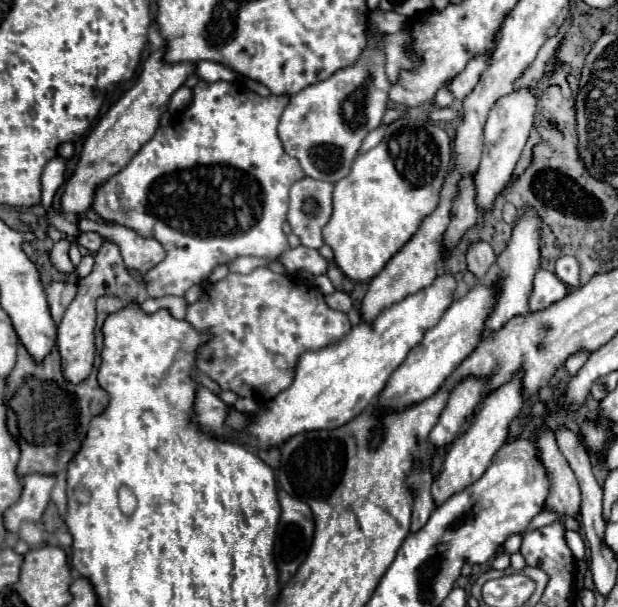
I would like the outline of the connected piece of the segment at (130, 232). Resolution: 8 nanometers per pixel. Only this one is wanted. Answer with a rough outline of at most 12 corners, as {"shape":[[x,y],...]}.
{"shape":[[80,217],[80,231],[118,243],[124,265],[146,273],[164,259],[156,239]]}

